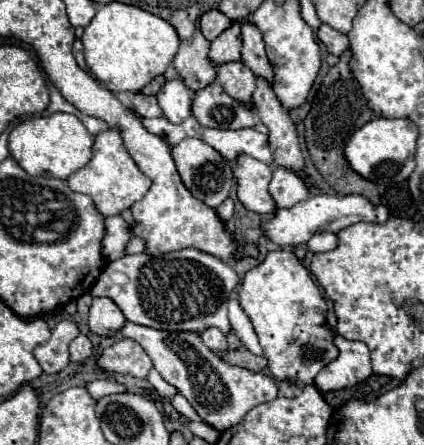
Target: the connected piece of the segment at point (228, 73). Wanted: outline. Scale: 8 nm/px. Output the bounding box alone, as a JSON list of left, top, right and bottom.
[216,62,256,106]

